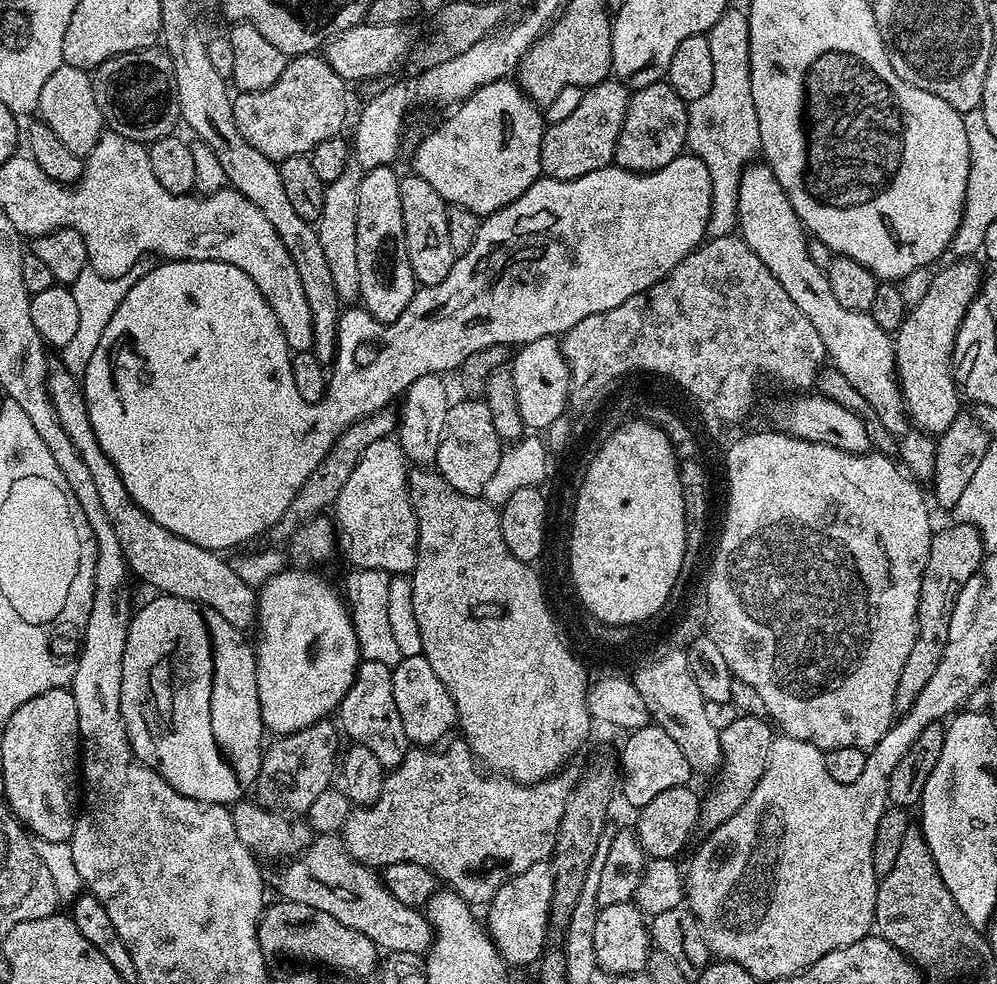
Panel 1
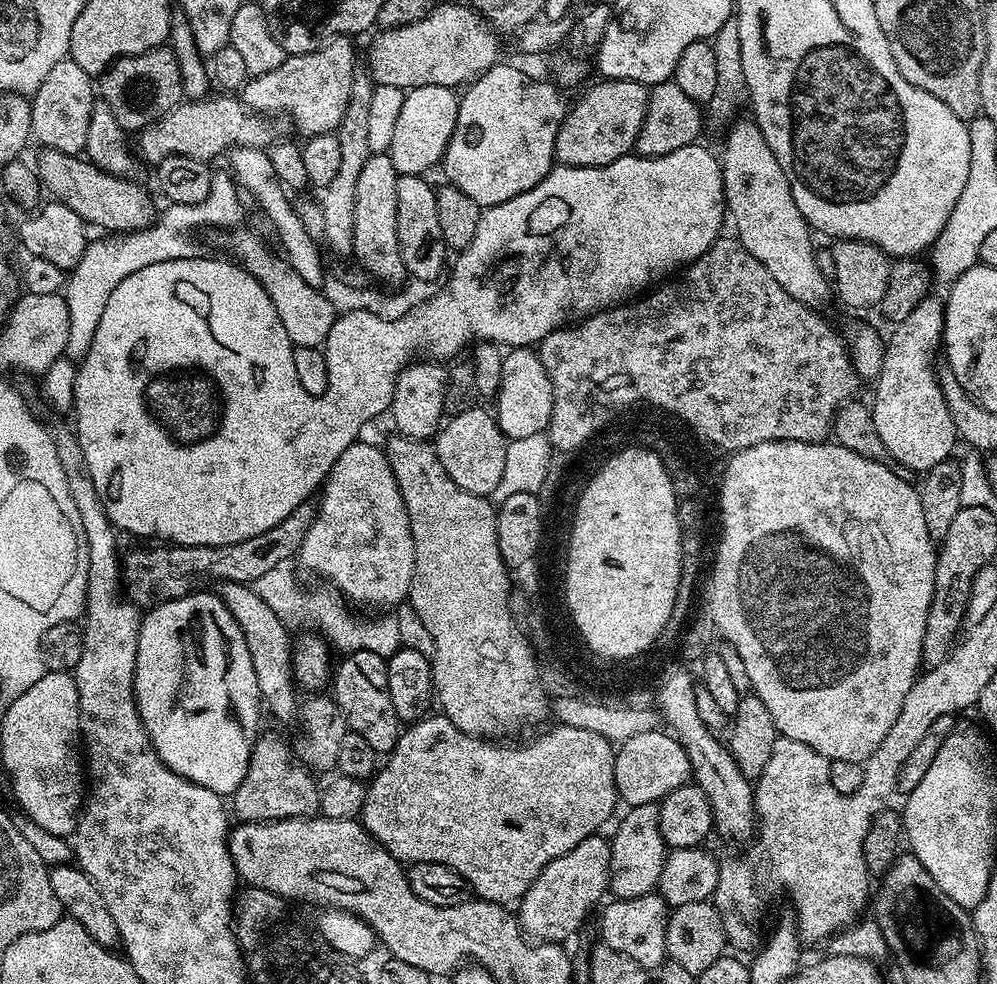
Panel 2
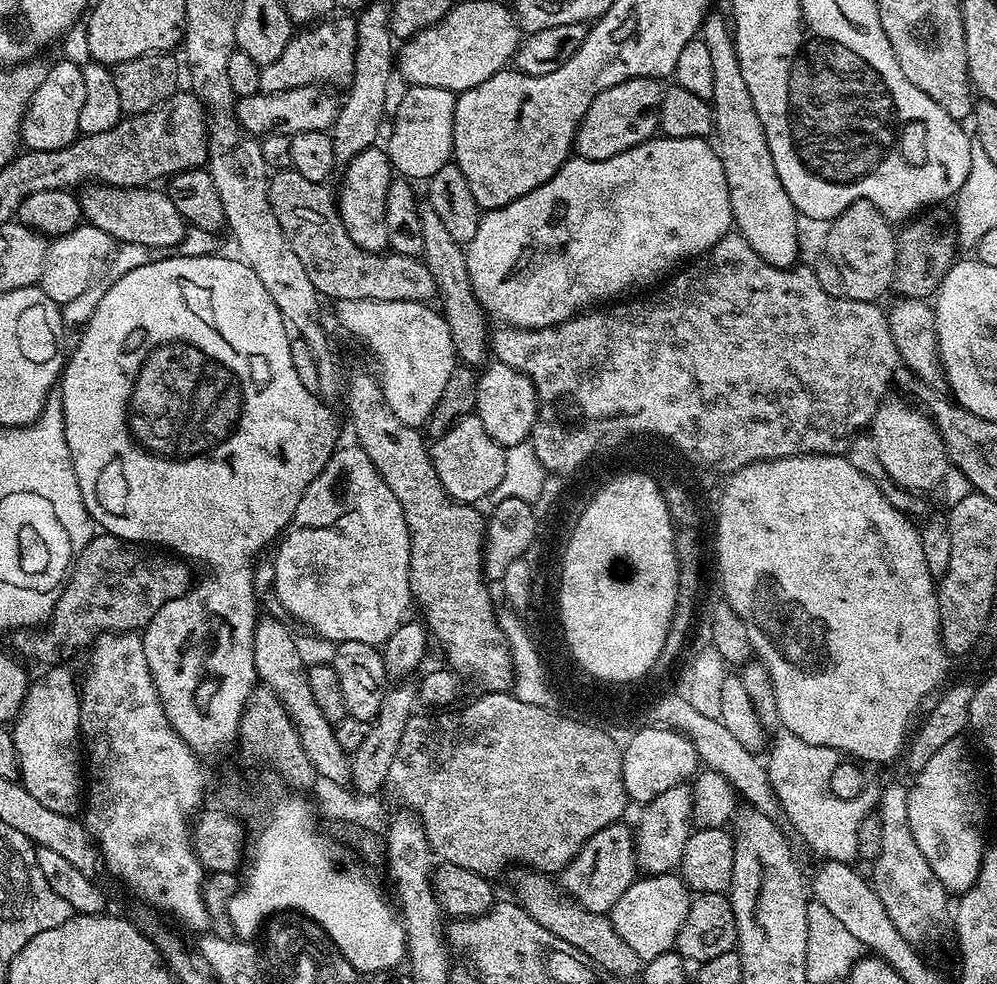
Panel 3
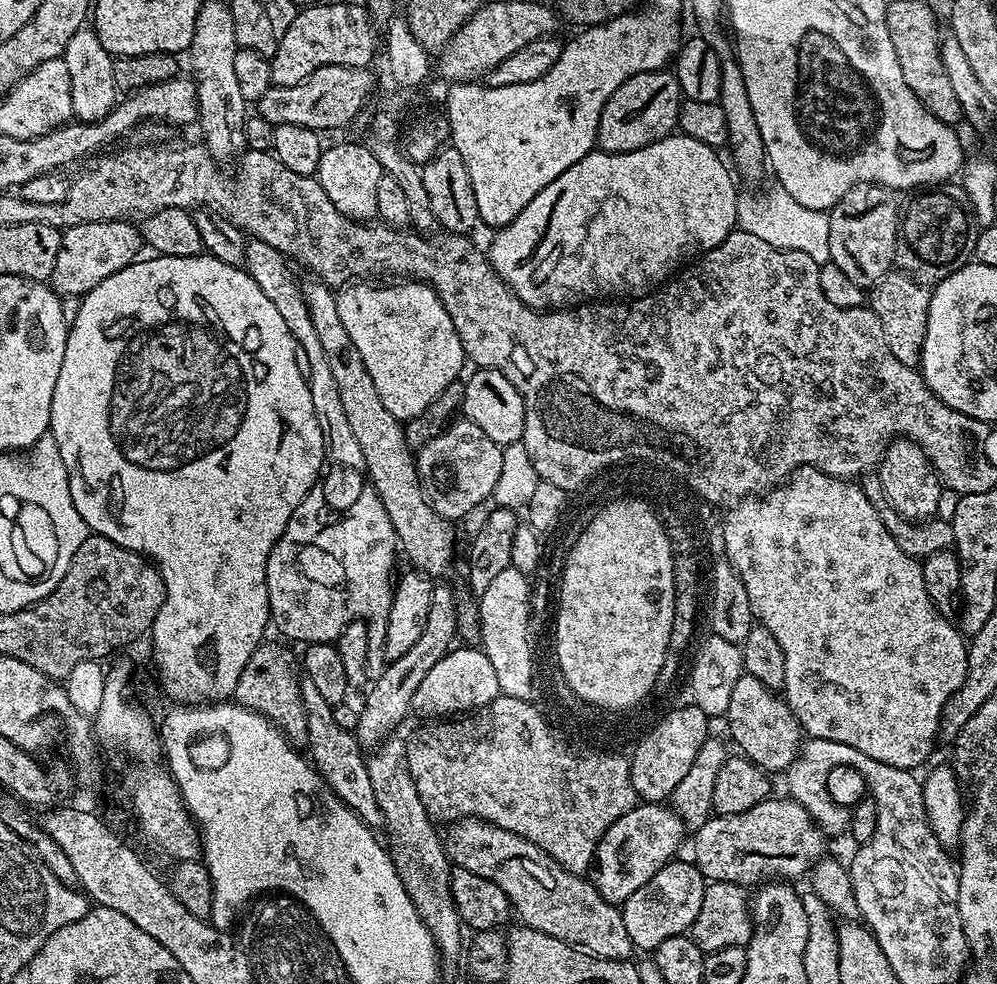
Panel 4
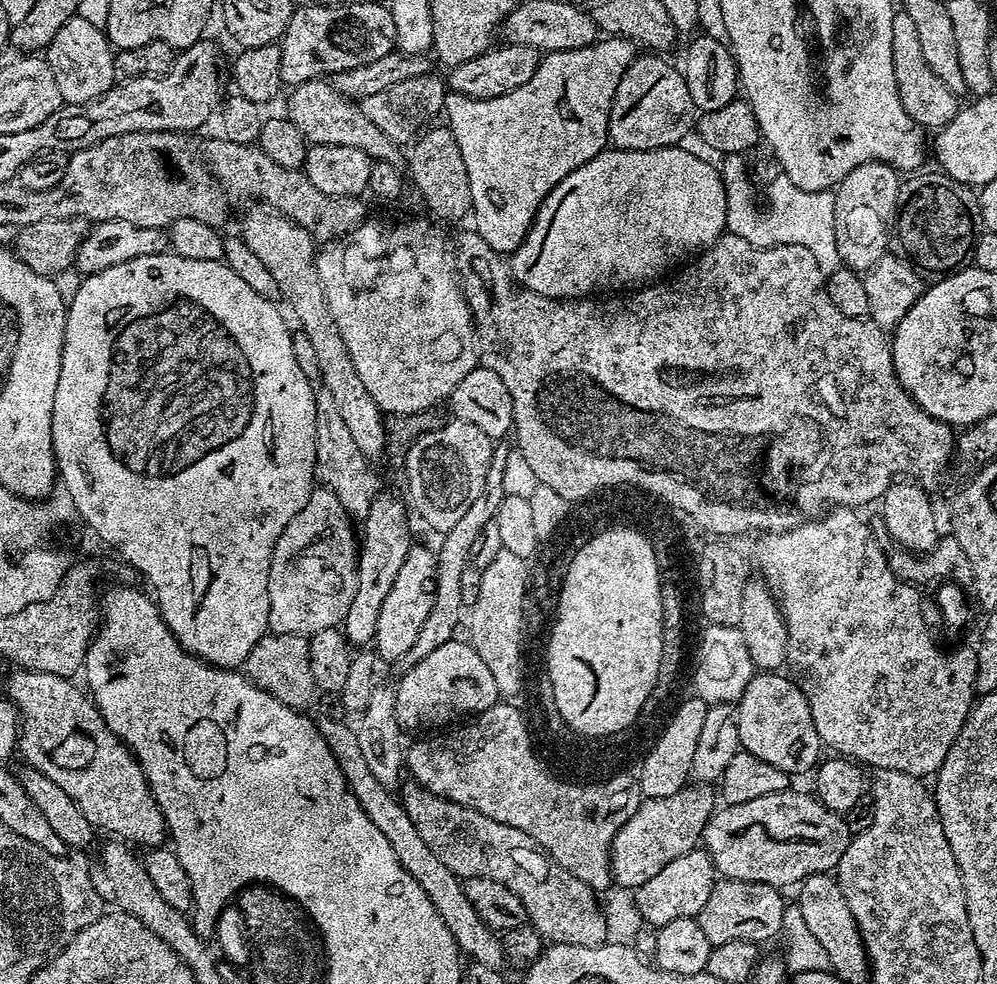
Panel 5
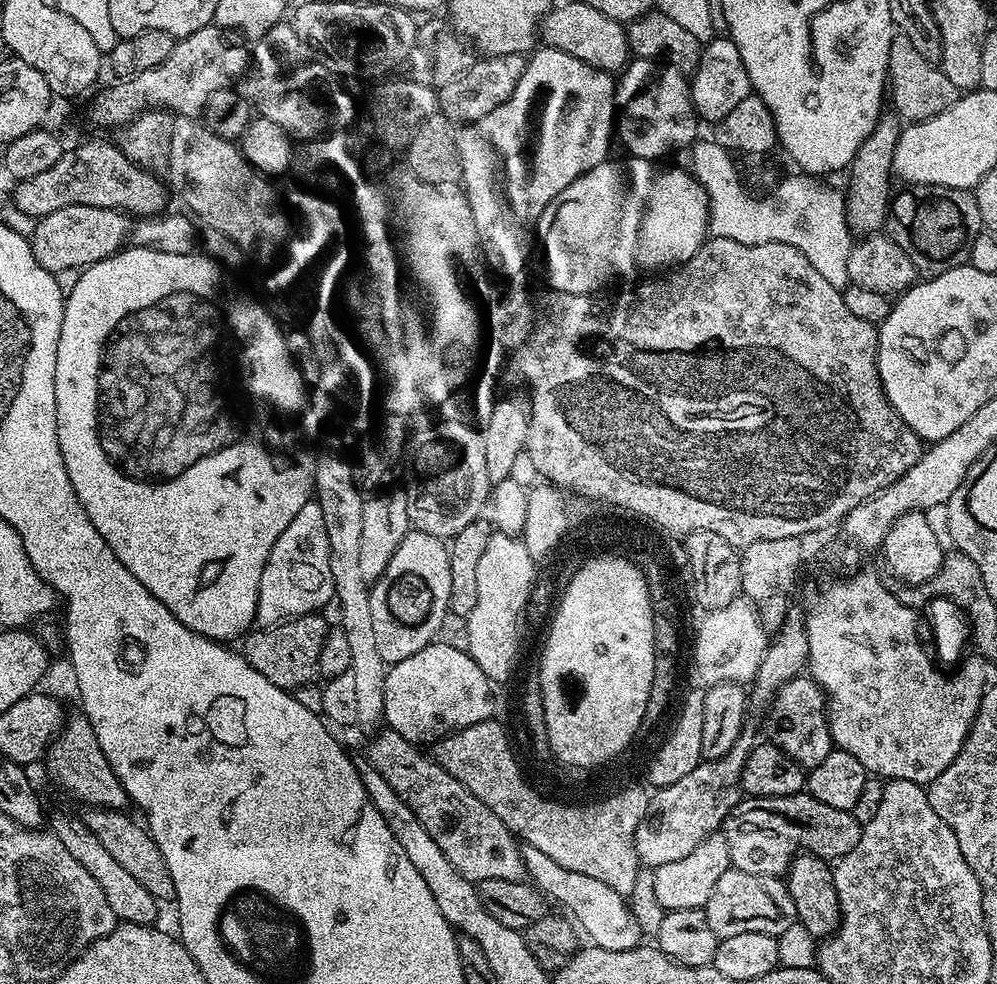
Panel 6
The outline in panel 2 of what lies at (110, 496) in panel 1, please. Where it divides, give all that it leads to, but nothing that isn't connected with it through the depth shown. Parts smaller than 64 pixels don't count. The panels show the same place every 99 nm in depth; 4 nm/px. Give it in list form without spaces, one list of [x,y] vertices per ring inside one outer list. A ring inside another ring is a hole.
[[[223,581],[219,585],[223,607],[230,610],[230,614],[244,631],[246,650],[250,650],[250,662],[254,662],[254,678],[258,678],[258,690],[265,709],[268,708],[281,720],[288,724],[297,719],[298,700],[297,689],[292,674],[292,650],[294,642],[290,636],[290,629],[278,618],[262,598],[258,598],[255,587],[239,584],[238,582]],[[296,691],[296,692],[295,692]]]

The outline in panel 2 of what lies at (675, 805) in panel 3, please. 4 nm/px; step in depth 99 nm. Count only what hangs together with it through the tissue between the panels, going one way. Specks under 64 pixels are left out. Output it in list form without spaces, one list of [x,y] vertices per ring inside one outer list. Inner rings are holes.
[[[659,803],[634,806],[625,811],[616,833],[610,836],[610,870],[608,886],[611,895],[618,900],[647,896],[660,883],[660,875],[664,869],[666,845],[660,829]]]

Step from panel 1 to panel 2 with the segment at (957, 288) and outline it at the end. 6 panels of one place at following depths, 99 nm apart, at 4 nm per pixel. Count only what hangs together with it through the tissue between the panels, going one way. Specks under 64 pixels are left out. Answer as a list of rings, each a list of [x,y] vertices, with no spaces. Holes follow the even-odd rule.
[[[929,294],[922,302],[918,302],[918,306],[914,306],[914,311],[895,325],[896,333],[890,338],[887,337],[882,366],[874,381],[876,397],[870,400],[874,427],[878,429],[878,438],[882,438],[889,457],[893,461],[897,460],[895,463],[901,469],[909,468],[917,474],[929,472],[931,468],[938,466],[938,462],[949,459],[956,444],[958,445],[954,418],[950,418],[950,406],[946,406],[946,398],[942,398],[936,364],[936,351],[941,351],[944,338],[946,308],[941,301],[939,304],[934,296]]]

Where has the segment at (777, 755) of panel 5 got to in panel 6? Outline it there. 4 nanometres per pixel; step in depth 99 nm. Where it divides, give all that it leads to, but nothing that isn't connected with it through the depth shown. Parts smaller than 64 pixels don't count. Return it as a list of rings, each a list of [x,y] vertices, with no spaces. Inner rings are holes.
[[[807,674],[795,676],[790,682],[777,688],[766,711],[768,711],[767,739],[777,744],[790,758],[794,758],[794,762],[798,762],[801,768],[810,770],[818,766],[818,762],[822,762],[826,754],[834,751],[832,735],[828,729],[826,697],[811,676]]]

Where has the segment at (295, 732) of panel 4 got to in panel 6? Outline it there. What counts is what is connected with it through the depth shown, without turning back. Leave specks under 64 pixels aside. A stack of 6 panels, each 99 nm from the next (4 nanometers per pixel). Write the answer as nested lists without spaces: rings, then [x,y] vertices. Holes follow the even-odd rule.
[[[320,614],[296,616],[269,628],[257,627],[249,631],[242,640],[244,661],[279,688],[295,690],[313,683],[318,676],[318,654],[322,654],[322,642],[330,631],[330,624],[322,617]]]

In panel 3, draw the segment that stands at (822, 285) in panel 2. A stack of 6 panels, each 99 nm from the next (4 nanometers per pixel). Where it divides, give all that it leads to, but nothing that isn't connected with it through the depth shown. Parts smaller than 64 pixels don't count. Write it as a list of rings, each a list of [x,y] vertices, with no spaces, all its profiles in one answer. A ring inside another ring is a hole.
[[[712,10],[704,17],[698,36],[710,53],[714,70],[714,94],[710,101],[716,123],[714,147],[720,156],[722,170],[726,170],[735,231],[746,238],[770,266],[793,267],[800,252],[800,232],[796,229],[798,213],[794,202],[790,202],[790,194],[786,194],[786,186],[782,186],[782,178],[778,178],[778,170],[774,170],[774,158],[766,142],[766,130],[762,130],[762,118],[758,118],[754,98],[750,98],[746,78],[742,78],[733,29],[725,17],[723,20]]]

